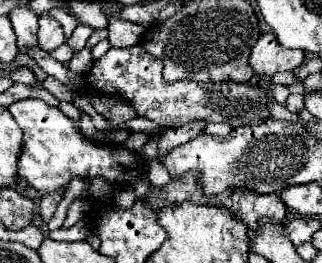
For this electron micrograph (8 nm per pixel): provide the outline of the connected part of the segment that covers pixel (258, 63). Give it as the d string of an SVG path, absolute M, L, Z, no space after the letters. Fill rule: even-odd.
M269 32L263 34L251 50L251 68L255 74L277 74L283 70L295 70L303 64L305 52L303 50L287 50L283 48L277 38Z

